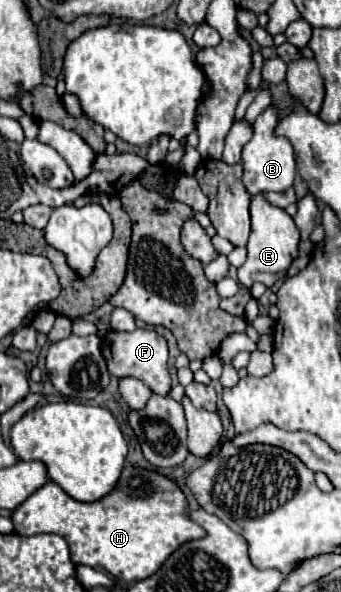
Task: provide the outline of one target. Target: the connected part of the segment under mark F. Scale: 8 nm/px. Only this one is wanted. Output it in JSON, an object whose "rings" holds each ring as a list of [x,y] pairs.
{"rings":[[[136,329],[132,333],[108,331],[102,339],[102,355],[108,363],[108,373],[114,377],[136,377],[158,395],[168,395],[172,379],[168,373],[168,345],[162,335],[150,329]]]}

